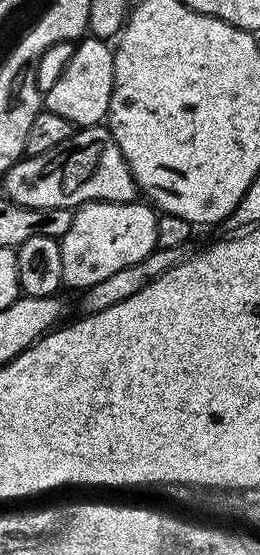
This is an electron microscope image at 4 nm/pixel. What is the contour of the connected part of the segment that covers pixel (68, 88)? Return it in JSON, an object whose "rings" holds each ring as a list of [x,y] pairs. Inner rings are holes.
{"rings":[[[93,37],[83,38],[75,47],[78,48],[74,56],[67,61],[58,80],[50,88],[45,88],[44,107],[52,114],[66,119],[75,128],[97,127],[110,114],[114,88],[114,53],[107,40]]]}

